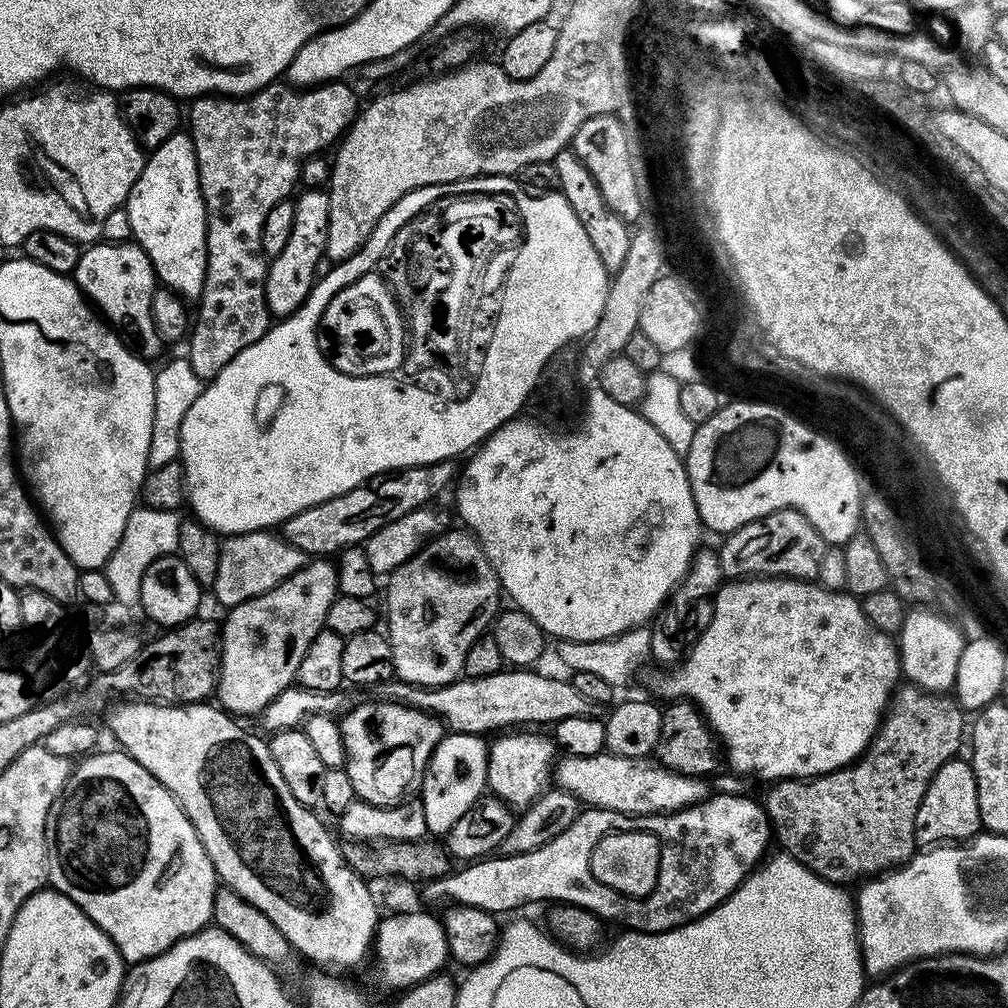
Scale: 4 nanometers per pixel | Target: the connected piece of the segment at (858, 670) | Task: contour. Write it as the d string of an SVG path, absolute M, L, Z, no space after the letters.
M758 576L755 578L732 578L720 585L714 597L712 606L712 617L710 618L710 626L706 626L704 633L696 639L692 649L688 651L688 655L675 665L671 670L663 676L662 673L656 672L652 676L652 684L656 687L656 692L660 696L665 696L665 701L675 702L677 700L690 700L699 708L705 720L708 721L708 727L716 733L717 741L722 745L723 751L726 753L726 764L729 764L736 772L741 772L744 776L761 776L767 782L775 782L777 780L806 780L814 776L825 776L834 770L844 768L852 761L857 760L868 748L873 738L876 737L876 729L880 726L880 721L886 711L886 705L894 691L894 689L901 683L902 673L900 671L900 654L897 645L894 643L893 637L887 632L880 632L872 623L866 618L866 614L862 610L860 600L857 597L849 594L847 591L841 590L839 592L829 592L826 588L821 588L819 583L810 580L789 580L786 576Z

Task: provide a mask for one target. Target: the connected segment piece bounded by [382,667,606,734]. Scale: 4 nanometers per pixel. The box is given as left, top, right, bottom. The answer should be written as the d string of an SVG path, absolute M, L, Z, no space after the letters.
M513 667L511 670L490 674L486 678L461 678L441 688L417 688L414 684L389 682L383 685L382 692L389 700L408 704L411 708L421 708L423 712L431 712L440 717L452 732L496 734L517 726L555 726L562 722L562 718L600 718L605 715L605 705L590 702L590 698L578 694L571 679L559 680L556 676L543 676L536 671L540 670Z

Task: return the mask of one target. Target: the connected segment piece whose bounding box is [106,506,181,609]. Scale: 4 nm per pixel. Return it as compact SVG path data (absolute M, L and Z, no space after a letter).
M143 506L133 508L130 518L126 518L126 530L106 565L110 590L117 605L125 604L126 607L134 609L139 605L142 594L142 574L150 570L150 562L158 562L158 558L176 552L180 521L181 517L174 512Z

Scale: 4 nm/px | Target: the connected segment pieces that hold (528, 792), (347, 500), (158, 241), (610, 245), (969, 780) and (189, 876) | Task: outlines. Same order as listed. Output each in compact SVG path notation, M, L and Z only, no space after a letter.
M516 730L511 734L500 734L488 745L487 791L500 797L513 810L528 808L543 792L548 791L554 776L558 749L549 737L547 740L536 732L539 731Z
M455 459L439 460L433 464L420 464L417 468L397 468L396 471L377 476L354 486L354 490L346 490L346 494L338 494L338 498L330 498L326 502L318 502L318 506L310 506L306 510L298 510L294 518L286 518L282 525L282 535L290 546L302 550L308 558L328 558L333 554L339 554L346 548L355 548L363 545L382 526L402 518L414 510L431 505L432 500L439 492L444 492L453 487L458 476L458 464Z
M177 130L162 142L162 146L147 153L142 174L130 190L126 207L130 214L132 240L140 245L150 258L156 271L156 279L163 287L172 289L185 301L195 301L204 289L206 266L208 265L208 211L204 205L204 195L198 178L198 158L194 142L187 131Z
M565 150L558 153L554 163L558 170L559 193L566 198L566 202L570 202L570 210L574 210L578 222L582 222L582 230L586 230L586 235L590 238L594 251L602 261L602 266L609 274L622 270L632 241L629 225L625 224L622 218L618 218L618 214L614 214L614 210L610 210L610 206L606 206L606 198L602 198L602 190L598 190L598 182L594 182L594 178L590 178L590 170L586 170L586 166L582 166L582 162L576 157L575 152Z
M953 758L930 778L926 794L922 794L922 806L918 806L918 818L914 818L914 834L920 846L944 846L949 842L967 842L981 835L982 825L978 810L978 782L967 759Z
M123 750L116 752L93 751L83 757L73 767L68 775L62 791L58 798L52 803L50 814L46 818L46 862L48 863L48 884L55 891L70 898L74 903L88 915L99 928L110 937L114 946L120 951L125 965L141 964L144 960L154 958L162 954L170 946L174 946L182 938L192 936L209 927L212 920L212 907L218 887L218 877L190 818L186 818L184 811L180 809L180 803L163 788L155 778L146 771L134 758L130 758Z

